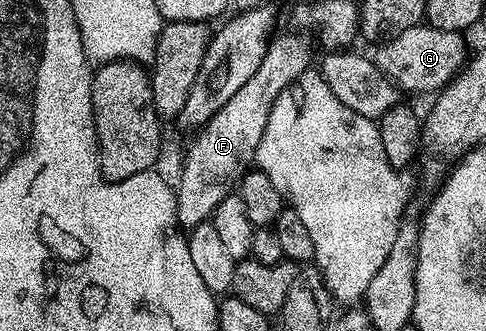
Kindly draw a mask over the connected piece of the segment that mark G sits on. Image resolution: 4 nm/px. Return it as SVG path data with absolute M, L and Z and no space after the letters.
M419 25L416 27L409 27L408 29L404 29L404 33L400 33L399 35L395 35L393 39L385 40L381 44L382 47L378 52L372 55L374 64L383 71L386 76L389 77L391 83L397 85L403 92L406 91L431 91L431 93L437 93L442 90L443 87L446 86L447 83L450 82L451 79L454 78L455 75L458 74L459 71L462 70L464 64L468 59L468 51L466 55L466 38L467 36L460 31L449 31L448 29L436 29L435 27L429 25Z

